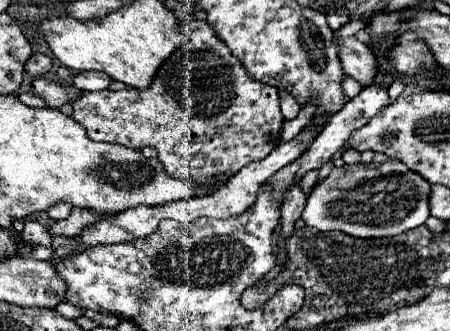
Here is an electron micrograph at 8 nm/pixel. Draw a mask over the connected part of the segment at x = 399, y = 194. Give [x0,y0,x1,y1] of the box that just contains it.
[303,160,431,238]

